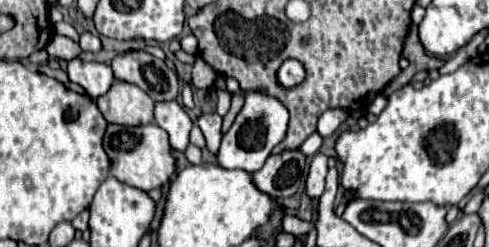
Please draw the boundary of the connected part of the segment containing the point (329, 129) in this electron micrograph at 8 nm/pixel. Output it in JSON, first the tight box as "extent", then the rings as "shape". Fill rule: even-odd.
{"extent":[318,108,348,138],"shape":[[[330,108],[330,110],[326,110],[320,116],[320,120],[318,120],[318,134],[322,138],[332,136],[346,122],[346,118],[348,118],[348,112],[342,110],[342,108]]]}

